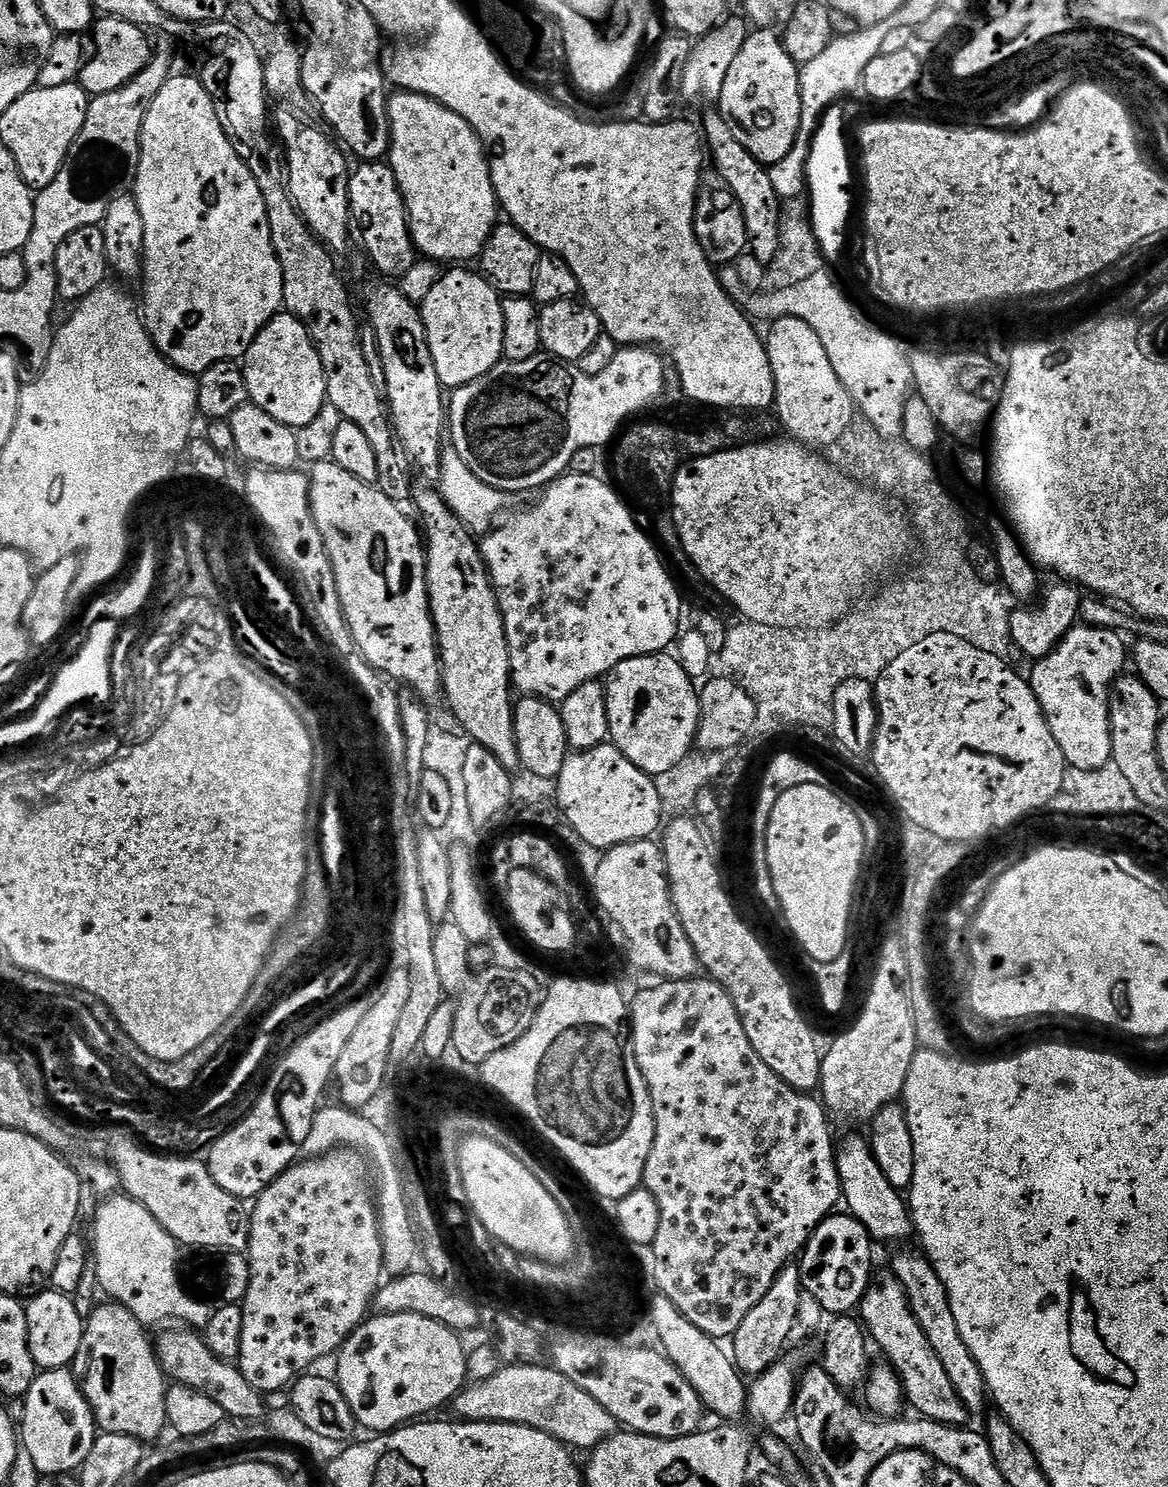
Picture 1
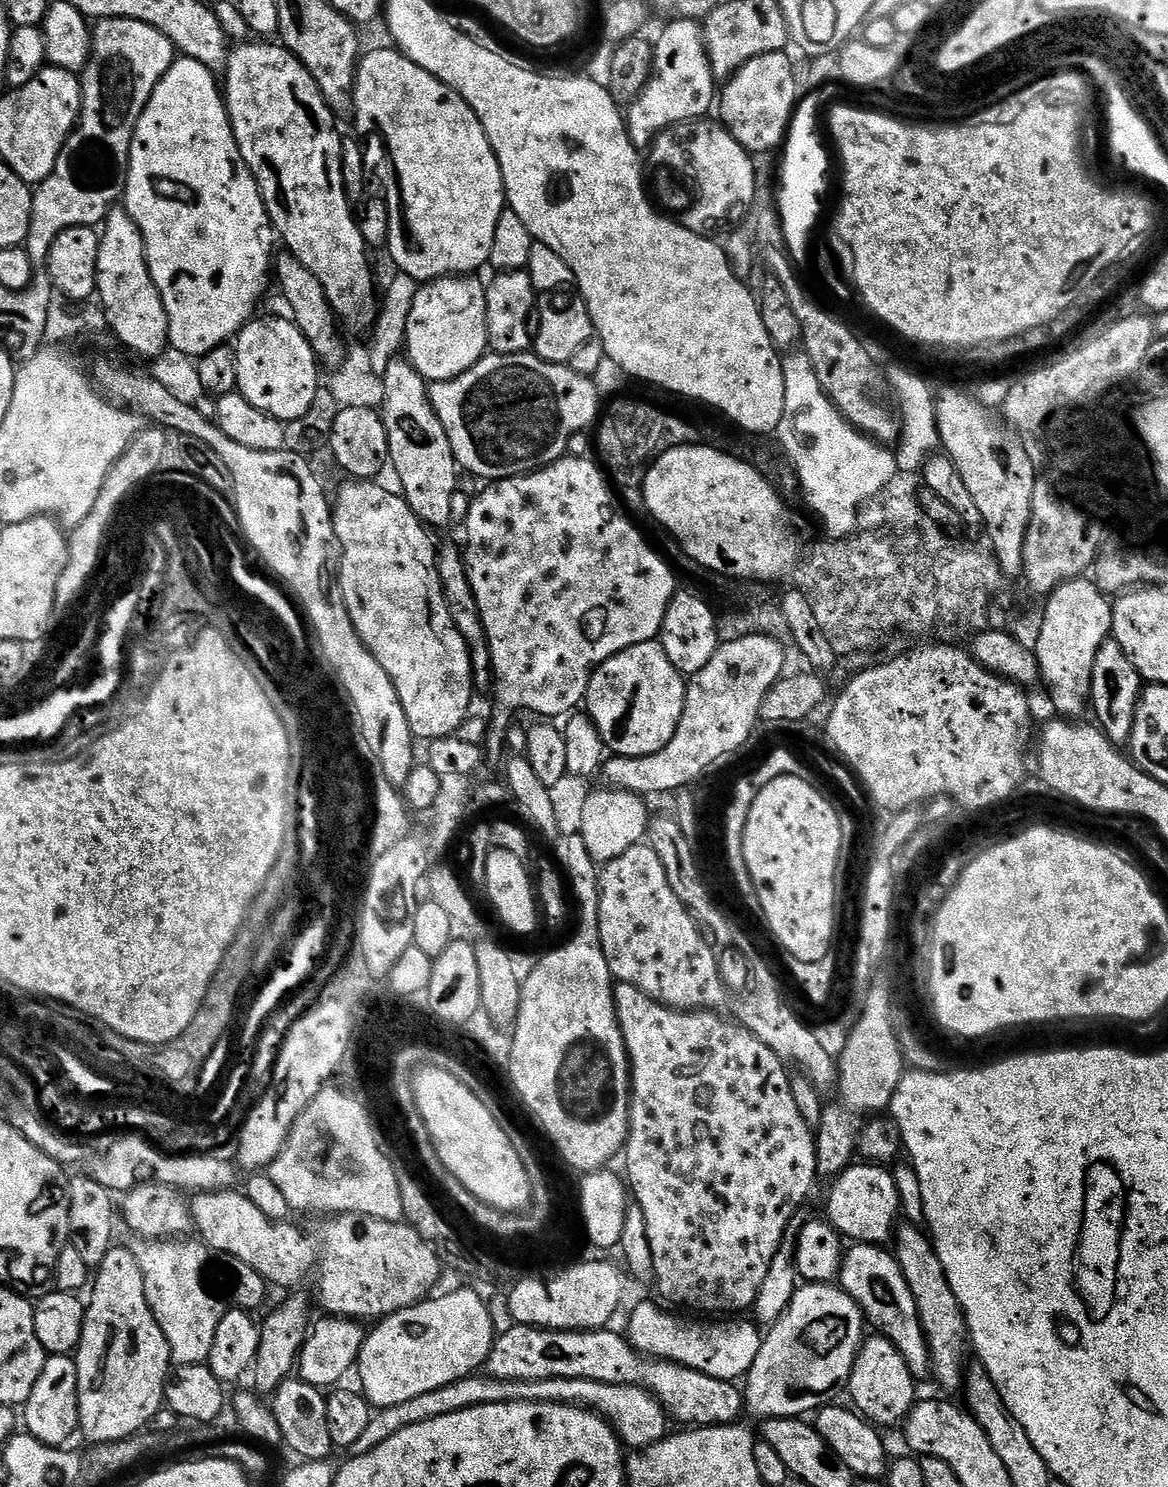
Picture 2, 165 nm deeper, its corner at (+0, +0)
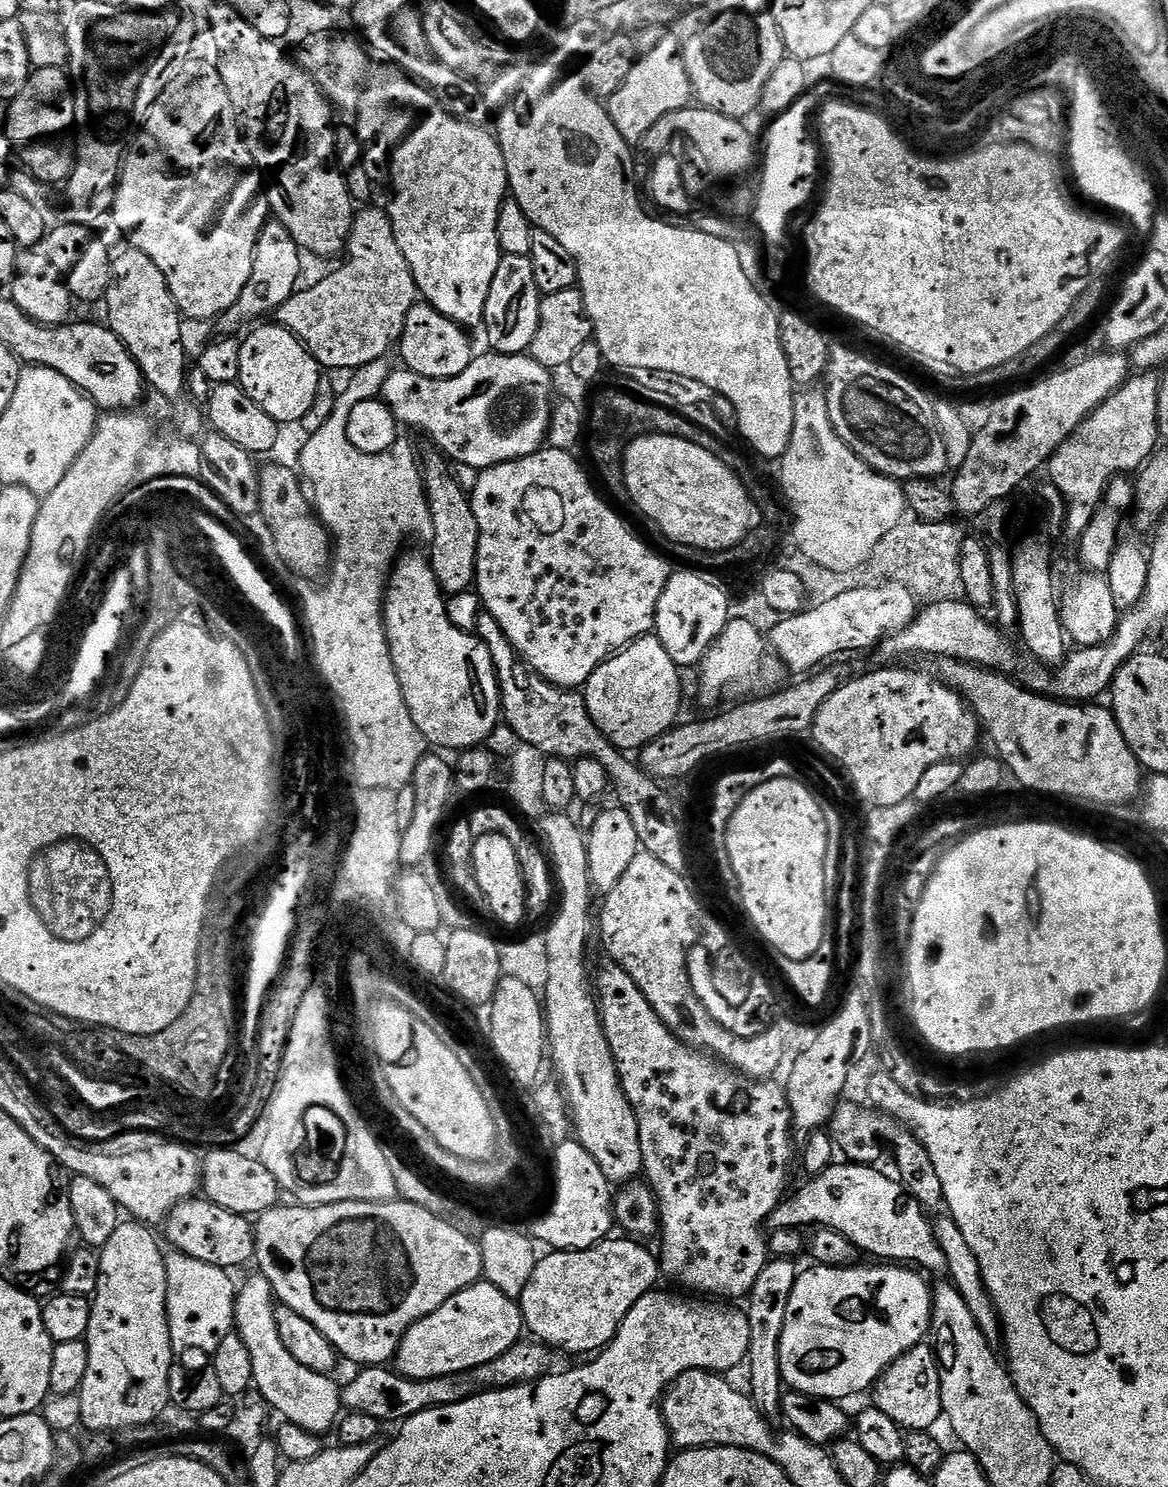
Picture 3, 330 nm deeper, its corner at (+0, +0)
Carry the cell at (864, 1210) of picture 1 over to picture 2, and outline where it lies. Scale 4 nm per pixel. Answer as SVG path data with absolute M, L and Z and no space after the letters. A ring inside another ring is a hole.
M901 1223L894 1233L895 1244L896 1261L898 1266L902 1266L910 1294L914 1294L914 1306L918 1306L918 1318L922 1322L932 1359L931 1375L936 1375L937 1382L946 1391L959 1393L963 1389L966 1365L970 1360L968 1324L964 1321L964 1311L960 1309L958 1298L954 1298L954 1290L950 1290L950 1282L946 1282L946 1270L942 1270L942 1261L934 1250L932 1238L923 1227L915 1223Z

